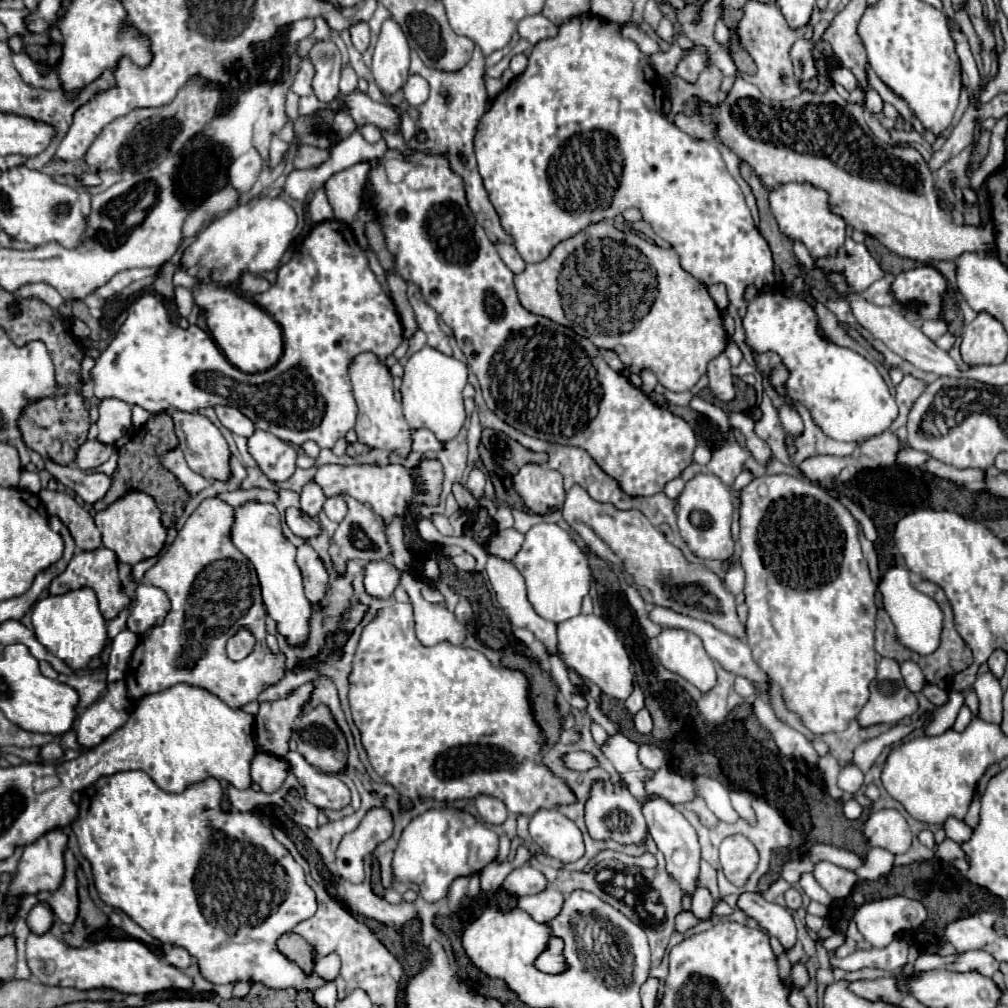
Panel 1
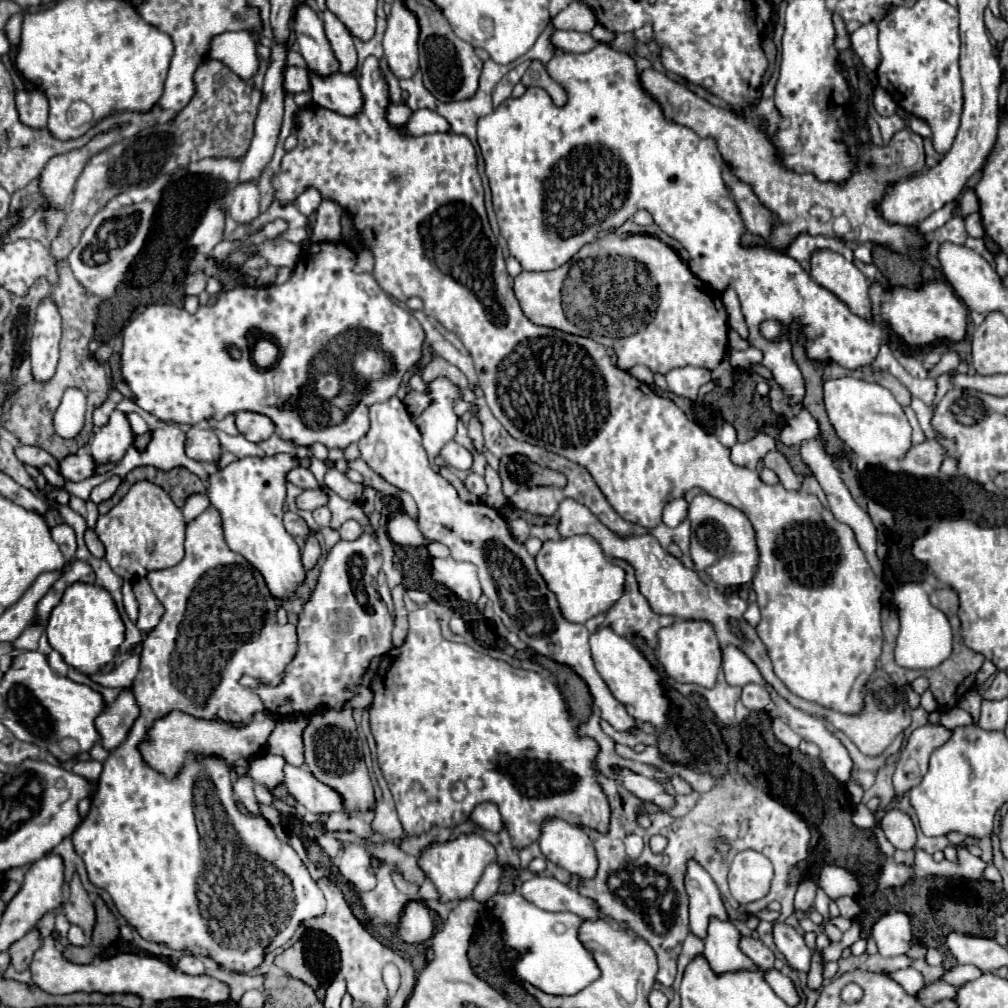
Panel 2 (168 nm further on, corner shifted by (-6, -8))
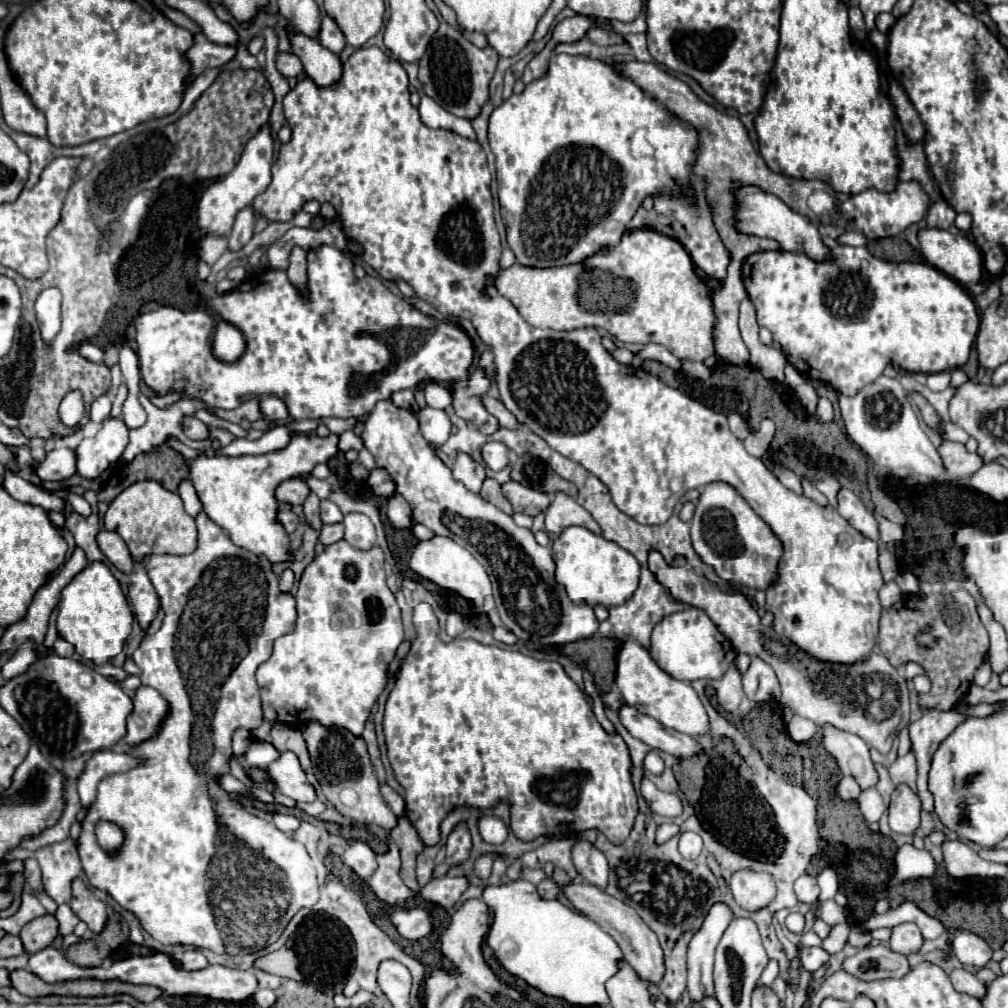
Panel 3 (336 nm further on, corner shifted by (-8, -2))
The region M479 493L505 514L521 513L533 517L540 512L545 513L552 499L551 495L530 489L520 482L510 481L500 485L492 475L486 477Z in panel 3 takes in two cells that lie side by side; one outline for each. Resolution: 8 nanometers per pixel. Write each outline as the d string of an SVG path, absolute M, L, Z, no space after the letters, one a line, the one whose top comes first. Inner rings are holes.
M492 475L486 477L479 493L482 498L485 498L487 502L491 502L494 506L500 508L505 514L513 515L510 502L503 497L502 487L496 479L493 479Z
M506 482L501 487L502 495L510 502L513 513L528 514L528 516L535 517L540 512L545 513L552 499L551 495L530 489L520 482Z

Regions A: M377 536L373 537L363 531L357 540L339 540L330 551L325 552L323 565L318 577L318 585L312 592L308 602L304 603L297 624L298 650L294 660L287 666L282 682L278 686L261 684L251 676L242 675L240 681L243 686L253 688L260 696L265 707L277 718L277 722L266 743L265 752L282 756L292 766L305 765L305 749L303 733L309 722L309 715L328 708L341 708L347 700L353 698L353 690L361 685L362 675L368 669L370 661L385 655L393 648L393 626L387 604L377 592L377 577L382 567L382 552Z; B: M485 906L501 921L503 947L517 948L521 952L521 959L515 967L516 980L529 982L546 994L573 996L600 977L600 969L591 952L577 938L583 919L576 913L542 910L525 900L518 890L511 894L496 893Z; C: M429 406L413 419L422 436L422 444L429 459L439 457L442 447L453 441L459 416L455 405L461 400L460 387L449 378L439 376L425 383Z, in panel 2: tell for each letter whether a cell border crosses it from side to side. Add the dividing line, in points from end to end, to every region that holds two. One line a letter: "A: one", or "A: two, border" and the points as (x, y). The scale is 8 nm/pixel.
A: two, border (307, 716), (305, 714), (296, 714), (277, 719)
B: one
C: one

